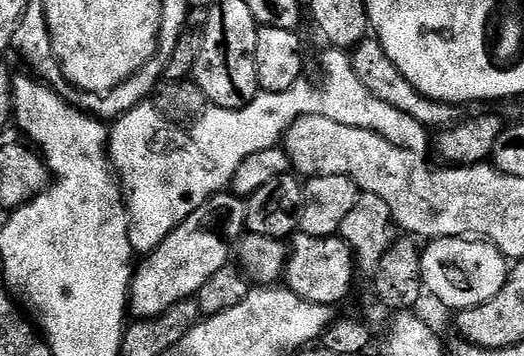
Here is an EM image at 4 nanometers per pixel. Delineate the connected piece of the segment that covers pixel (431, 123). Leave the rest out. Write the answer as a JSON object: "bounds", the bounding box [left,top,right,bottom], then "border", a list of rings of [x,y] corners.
{"bounds":[351,37,463,129],"border":[[[366,37],[352,48],[351,62],[355,77],[379,99],[385,101],[387,105],[391,105],[391,109],[397,109],[399,113],[405,113],[407,117],[413,117],[419,125],[426,129],[444,129],[453,127],[461,122],[463,118],[462,108],[452,103],[441,103],[437,99],[428,99],[423,93],[419,93],[407,81],[407,77],[403,77],[403,73],[399,73],[399,69],[387,57],[387,53],[377,42],[376,38]]]}

